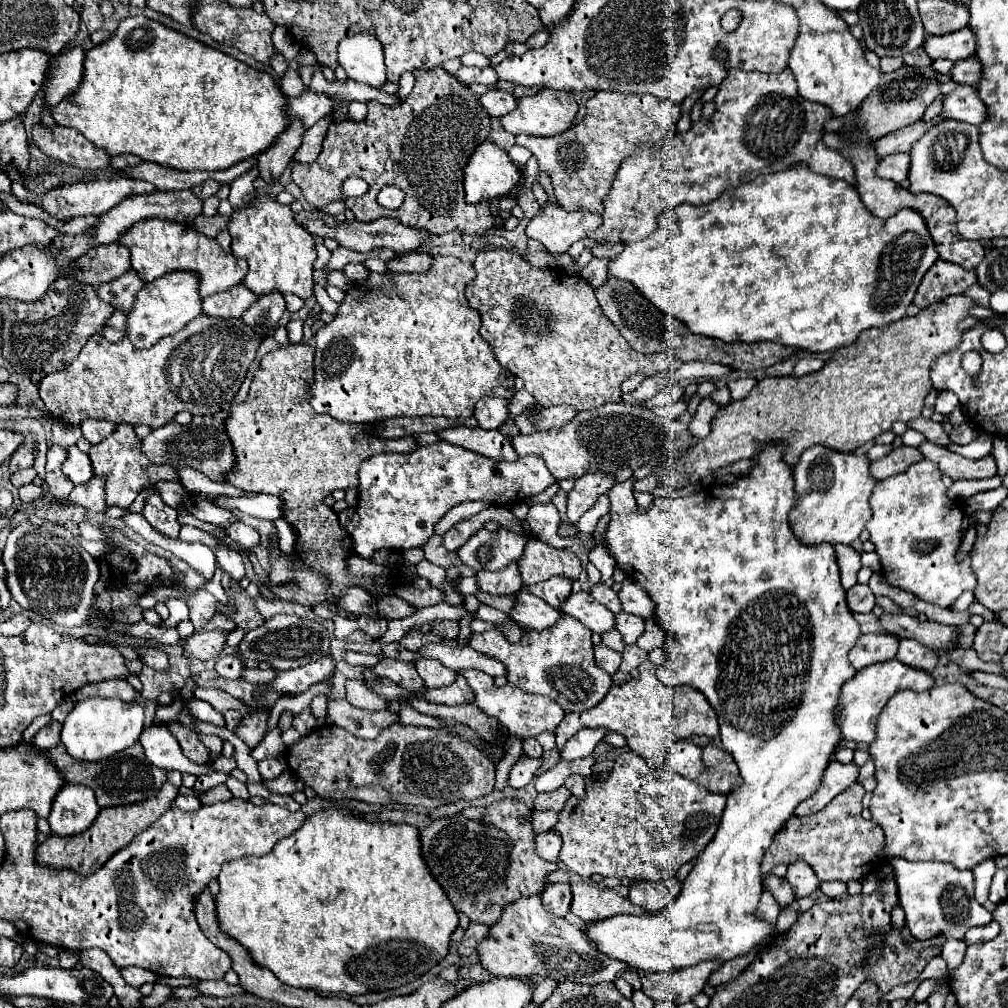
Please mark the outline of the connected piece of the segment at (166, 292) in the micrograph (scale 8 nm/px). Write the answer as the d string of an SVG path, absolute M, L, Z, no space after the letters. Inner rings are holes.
M172 272L162 276L160 280L146 282L138 290L138 296L134 298L134 304L126 316L124 334L130 338L134 348L150 348L160 338L182 330L190 320L202 314L200 302L202 300L198 296L198 278L192 272Z

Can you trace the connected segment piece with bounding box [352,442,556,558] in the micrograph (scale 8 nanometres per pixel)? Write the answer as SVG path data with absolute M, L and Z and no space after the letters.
M434 442L422 448L416 448L408 454L376 454L368 458L360 470L358 470L358 504L356 512L360 516L360 522L352 534L354 540L354 552L358 552L364 558L370 558L378 550L410 550L426 544L426 540L432 536L434 526L440 522L440 518L454 506L464 500L482 500L492 506L514 506L530 496L546 490L556 482L556 478L546 470L546 464L542 458L528 454L520 456L516 462L498 462L488 460L482 454L476 454L472 450L464 450L460 446L452 446L446 442Z

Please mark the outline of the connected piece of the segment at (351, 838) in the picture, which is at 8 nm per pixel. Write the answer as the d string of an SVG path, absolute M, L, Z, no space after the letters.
M326 808L316 814L312 814L304 826L294 832L292 836L280 840L266 856L244 856L232 862L226 862L218 874L220 892L216 894L216 918L218 928L226 932L230 938L238 940L238 944L246 946L250 958L270 972L276 974L278 980L286 982L288 986L298 988L312 988L326 994L348 994L358 996L366 992L384 992L398 986L404 986L408 982L414 982L424 972L428 972L432 966L436 966L446 954L448 954L448 942L450 934L458 926L458 914L450 900L444 896L440 884L436 884L434 876L426 868L422 856L420 856L420 840L418 830L414 826L406 824L370 824L362 820L358 814L350 810L340 808Z

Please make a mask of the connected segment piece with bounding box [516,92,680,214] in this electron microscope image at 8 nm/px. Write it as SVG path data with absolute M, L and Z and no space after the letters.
M602 92L588 102L588 126L584 122L556 136L526 136L518 134L516 144L528 148L540 162L540 170L550 176L558 204L566 210L604 212L604 196L608 196L614 176L626 156L632 156L638 146L660 146L664 136L672 136L680 118L680 106L656 100L650 94L618 94Z

